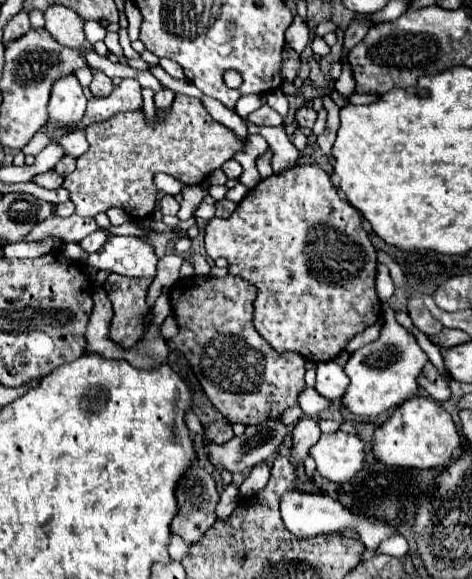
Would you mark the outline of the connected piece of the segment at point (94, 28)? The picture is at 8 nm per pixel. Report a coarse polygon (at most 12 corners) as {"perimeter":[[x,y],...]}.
{"perimeter":[[96,21],[86,23],[84,33],[90,43],[104,39],[106,29]]}

